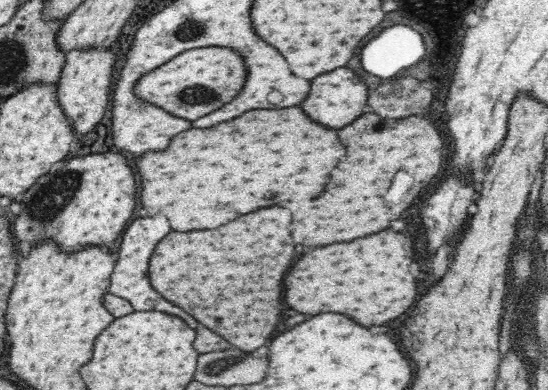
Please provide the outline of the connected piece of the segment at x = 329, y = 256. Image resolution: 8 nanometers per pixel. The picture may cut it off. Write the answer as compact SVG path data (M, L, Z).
M391 230L347 244L315 248L297 260L285 276L285 304L307 316L337 312L365 324L365 328L381 326L407 312L417 298L417 280L407 272L411 262L415 262L413 240Z

